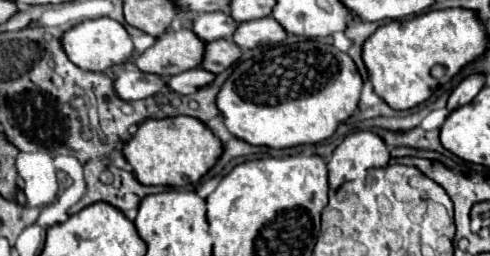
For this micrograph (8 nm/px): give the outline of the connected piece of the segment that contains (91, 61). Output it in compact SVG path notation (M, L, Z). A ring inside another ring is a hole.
M108 17L90 19L90 21L84 21L84 23L72 27L70 31L64 33L62 43L64 43L64 51L66 51L68 59L74 65L78 65L84 71L94 71L94 73L106 73L114 67L120 67L126 61L130 61L136 53L126 27L114 19L108 19Z

